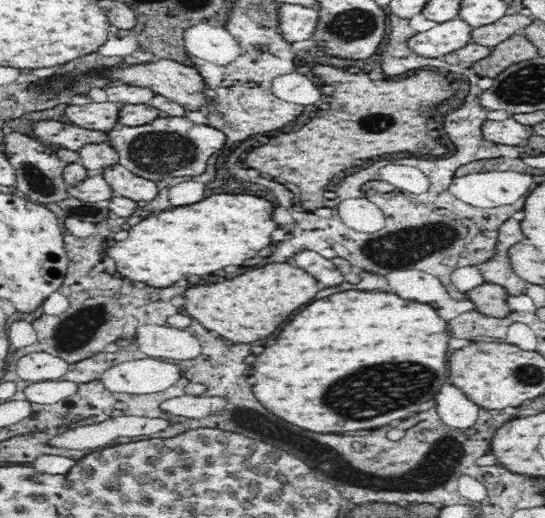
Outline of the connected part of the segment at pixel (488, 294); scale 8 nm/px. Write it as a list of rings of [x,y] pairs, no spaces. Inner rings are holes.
[[[484,282],[469,292],[465,292],[465,295],[473,301],[476,310],[484,315],[506,317],[512,312],[506,301],[508,293],[501,285]]]

